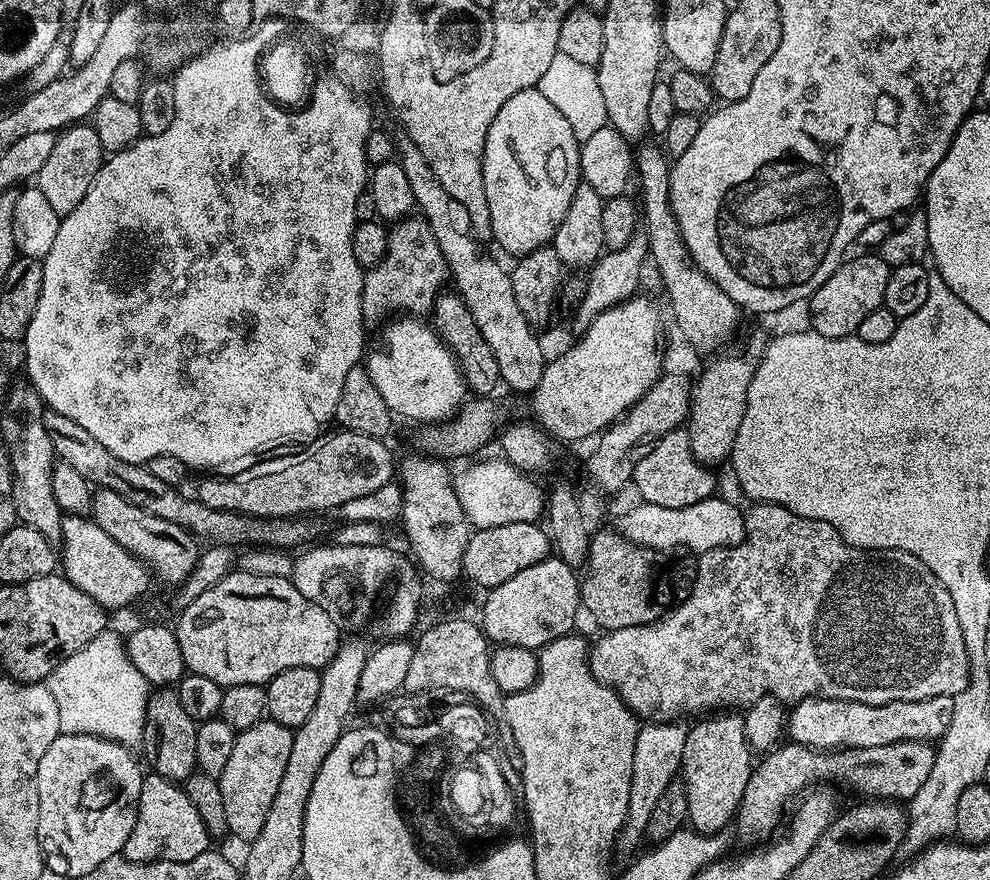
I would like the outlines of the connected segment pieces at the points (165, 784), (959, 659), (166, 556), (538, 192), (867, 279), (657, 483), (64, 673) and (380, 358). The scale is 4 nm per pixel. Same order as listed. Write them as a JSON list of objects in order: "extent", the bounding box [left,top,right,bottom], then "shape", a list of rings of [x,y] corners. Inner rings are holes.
[{"extent":[123,775,210,864],"shape":[[[145,775],[142,794],[138,802],[138,814],[134,818],[134,830],[126,838],[123,855],[130,862],[149,864],[155,860],[162,862],[190,862],[198,854],[209,851],[210,837],[198,806],[190,802],[183,787],[175,780],[164,776]]]},{"extent":[588,502,970,722],"shape":[[[756,502],[756,503],[753,503],[753,504],[752,504],[752,505],[751,505],[751,507],[752,507],[752,509],[750,509],[750,510],[749,510],[749,509],[747,509],[747,511],[745,511],[745,512],[744,512],[744,540],[743,540],[743,541],[742,541],[742,542],[741,542],[741,543],[740,543],[740,544],[733,544],[733,545],[732,545],[732,547],[731,547],[731,548],[719,548],[719,549],[718,549],[718,550],[710,550],[710,551],[709,551],[709,552],[701,552],[701,553],[699,553],[699,556],[698,556],[698,559],[697,559],[697,560],[700,560],[700,561],[698,561],[698,562],[697,562],[697,564],[696,564],[696,581],[694,581],[694,582],[693,582],[693,584],[692,584],[692,589],[690,589],[690,590],[689,590],[689,592],[688,592],[688,597],[686,597],[686,598],[685,598],[685,600],[684,600],[684,601],[682,601],[682,602],[681,602],[681,604],[680,604],[680,601],[679,601],[679,603],[677,603],[677,604],[676,604],[676,605],[675,605],[675,607],[673,607],[673,608],[672,608],[672,609],[671,609],[671,610],[669,610],[669,611],[667,611],[667,612],[665,612],[665,613],[664,613],[664,615],[663,615],[663,616],[661,616],[661,617],[660,617],[660,619],[659,619],[659,620],[655,620],[655,621],[654,621],[654,622],[650,622],[650,623],[649,623],[649,624],[643,624],[643,625],[642,625],[642,626],[626,626],[626,627],[625,627],[625,628],[614,628],[614,629],[611,629],[611,630],[608,630],[608,631],[605,631],[605,632],[604,632],[604,633],[603,633],[603,634],[600,634],[600,635],[604,635],[604,636],[600,636],[600,637],[598,637],[598,638],[597,638],[597,640],[596,640],[596,641],[595,641],[595,640],[594,640],[594,639],[593,639],[593,640],[592,640],[592,641],[591,641],[591,644],[590,644],[590,651],[589,651],[589,653],[588,653],[588,665],[589,665],[589,666],[590,666],[590,670],[591,670],[591,671],[592,671],[592,673],[593,673],[593,674],[594,674],[594,678],[595,678],[595,679],[596,679],[596,680],[600,680],[600,681],[602,681],[602,682],[603,682],[603,683],[604,683],[604,684],[605,684],[605,685],[606,685],[606,686],[610,686],[610,687],[611,687],[611,688],[615,688],[615,689],[616,689],[616,692],[617,692],[617,693],[618,693],[618,694],[619,694],[619,695],[620,695],[620,696],[621,696],[621,697],[622,697],[622,698],[623,698],[623,700],[624,700],[624,705],[626,705],[626,707],[628,707],[628,709],[629,709],[629,710],[631,710],[631,712],[634,712],[634,713],[636,713],[636,715],[637,715],[637,717],[639,717],[639,719],[640,719],[640,720],[641,720],[641,721],[644,721],[644,722],[672,722],[672,721],[675,721],[675,720],[676,720],[676,719],[677,719],[677,718],[684,718],[684,717],[680,717],[680,716],[692,716],[692,717],[691,717],[691,718],[696,718],[696,717],[699,717],[699,716],[700,716],[700,715],[701,715],[701,714],[712,714],[712,713],[715,713],[715,712],[716,712],[716,711],[717,711],[717,710],[744,710],[744,709],[747,709],[747,707],[748,707],[748,705],[750,705],[750,704],[753,704],[753,703],[754,703],[754,702],[758,702],[758,698],[762,698],[762,697],[763,697],[763,696],[766,696],[766,695],[770,695],[770,696],[772,696],[772,697],[774,697],[774,699],[776,699],[776,700],[778,700],[778,701],[780,701],[780,703],[781,703],[781,704],[783,704],[783,705],[785,705],[785,706],[791,706],[791,705],[793,705],[793,704],[797,704],[797,703],[798,703],[798,702],[799,702],[799,701],[800,701],[800,700],[805,700],[805,699],[806,699],[806,698],[810,698],[810,697],[811,697],[811,696],[817,696],[817,697],[818,697],[818,698],[830,698],[830,699],[831,699],[831,700],[849,700],[849,701],[850,701],[850,702],[862,702],[862,703],[863,703],[863,704],[869,704],[869,705],[870,705],[870,706],[878,706],[878,705],[879,705],[879,704],[885,704],[885,703],[886,703],[886,702],[914,702],[914,701],[915,701],[915,700],[921,700],[921,699],[922,699],[922,698],[938,698],[938,697],[939,697],[939,696],[951,696],[951,697],[953,697],[953,696],[956,696],[956,695],[958,695],[958,693],[960,693],[960,692],[963,692],[963,691],[964,691],[964,689],[965,689],[965,688],[967,688],[967,687],[969,687],[969,684],[970,684],[970,661],[969,661],[969,658],[968,658],[968,651],[967,651],[967,650],[965,650],[965,648],[964,648],[964,643],[963,643],[963,642],[962,642],[962,630],[961,630],[961,628],[960,628],[960,627],[959,627],[959,626],[958,626],[958,618],[957,618],[957,617],[956,617],[956,616],[955,616],[955,614],[954,614],[954,602],[953,602],[953,600],[951,600],[951,598],[950,598],[950,594],[949,594],[949,593],[948,593],[948,591],[947,591],[947,590],[946,590],[946,586],[942,586],[942,582],[938,582],[938,578],[934,578],[934,574],[933,574],[933,573],[932,573],[932,572],[931,572],[931,570],[929,570],[929,569],[928,569],[928,567],[927,567],[927,566],[925,566],[925,564],[923,564],[923,563],[922,563],[922,562],[918,562],[918,558],[914,558],[914,554],[910,554],[910,553],[909,553],[909,552],[903,552],[903,551],[902,551],[902,550],[898,550],[898,549],[897,549],[897,548],[887,548],[887,549],[886,549],[886,550],[870,550],[870,549],[869,549],[869,548],[855,548],[855,547],[854,547],[854,546],[850,546],[850,545],[849,545],[849,544],[848,544],[848,543],[846,543],[846,541],[845,541],[845,540],[844,540],[844,539],[842,539],[842,537],[840,537],[840,535],[839,535],[839,534],[838,534],[838,530],[834,530],[834,526],[830,526],[830,525],[829,525],[829,524],[827,524],[827,523],[826,523],[826,522],[818,522],[818,521],[817,521],[817,520],[815,520],[815,519],[814,519],[814,518],[802,518],[802,517],[801,517],[801,516],[799,516],[799,515],[798,515],[798,514],[794,514],[794,513],[793,513],[793,512],[791,512],[791,511],[790,511],[790,510],[786,510],[786,509],[785,509],[785,508],[784,508],[784,507],[782,507],[782,505],[780,505],[780,504],[761,504],[761,503],[759,503],[759,502]]]},{"extent":[90,487,201,585],"shape":[[[97,487],[92,493],[90,516],[98,526],[102,526],[102,530],[106,530],[106,534],[110,534],[110,538],[114,538],[119,544],[126,546],[126,550],[143,560],[154,573],[155,579],[157,576],[162,583],[178,585],[188,577],[190,570],[194,570],[201,549],[196,548],[197,541],[192,533],[166,518],[158,518],[158,514],[142,510],[142,506],[134,506],[134,502],[122,498],[122,494]]]},{"extent":[484,87,581,258],"shape":[[[539,87],[527,88],[511,96],[498,110],[498,118],[490,122],[484,147],[484,181],[486,182],[486,202],[490,202],[490,222],[492,240],[500,243],[512,258],[525,256],[545,247],[551,241],[556,228],[566,218],[574,190],[581,184],[580,146],[570,122],[548,99],[541,94]]]},{"extent":[810,254,892,338],"shape":[[[860,254],[845,259],[816,293],[810,297],[812,304],[811,331],[822,334],[826,338],[842,338],[855,334],[862,318],[870,314],[870,310],[878,310],[884,302],[886,294],[886,282],[890,278],[892,269],[887,262],[878,254]]]},{"extent":[631,426,717,506],"shape":[[[681,426],[670,430],[670,434],[661,436],[660,440],[636,463],[631,483],[636,484],[636,492],[641,501],[654,506],[688,506],[702,502],[717,495],[716,476],[707,464],[699,464],[690,450],[690,438],[687,427]]]},{"extent":[46,631,150,750],"shape":[[[112,631],[98,634],[82,650],[70,654],[48,675],[46,683],[58,702],[61,732],[105,736],[136,750],[144,743],[150,685],[142,670],[128,657],[125,637]]]},{"extent":[366,316,467,422],"shape":[[[400,316],[386,327],[382,347],[366,358],[366,367],[378,394],[400,417],[420,422],[442,422],[455,415],[467,397],[467,384],[453,354],[439,333],[416,316]]]}]

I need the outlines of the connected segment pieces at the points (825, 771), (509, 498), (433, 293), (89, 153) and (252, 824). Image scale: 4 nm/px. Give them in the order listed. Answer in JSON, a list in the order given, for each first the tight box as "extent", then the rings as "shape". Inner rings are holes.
[{"extent":[734,740,935,837],"shape":[[[907,740],[886,746],[839,750],[807,748],[805,744],[791,742],[781,743],[761,759],[765,759],[761,764],[759,761],[753,767],[750,782],[746,782],[740,808],[734,817],[735,827],[740,827],[744,836],[771,837],[781,827],[780,815],[783,814],[784,807],[786,812],[797,797],[821,782],[832,782],[828,780],[841,780],[846,787],[853,788],[860,798],[907,802],[926,783],[935,757],[935,747],[927,740]]]},{"extent":[454,458,546,529],"shape":[[[497,458],[497,460],[480,460],[469,468],[464,468],[460,473],[455,473],[454,487],[458,502],[462,502],[462,510],[466,514],[469,525],[473,529],[489,528],[490,526],[502,526],[506,522],[536,522],[541,519],[546,508],[546,496],[536,484],[531,484],[529,477],[516,468],[509,460]]]},{"extent":[362,218,449,321],"shape":[[[405,218],[393,223],[388,234],[386,254],[364,273],[362,314],[365,321],[387,321],[397,314],[431,313],[437,296],[445,287],[444,279],[447,281],[449,276],[446,258],[423,218]]]},{"extent":[38,123,105,218],"shape":[[[91,123],[73,124],[57,135],[54,150],[50,150],[50,158],[46,158],[46,166],[42,166],[38,177],[38,186],[42,194],[46,194],[54,214],[61,218],[70,214],[70,210],[74,210],[74,206],[78,206],[78,202],[86,198],[86,190],[90,190],[105,159],[104,147]]]},{"extent":[218,718,294,842],"shape":[[[265,718],[236,734],[234,750],[218,779],[228,832],[243,842],[251,842],[258,836],[266,814],[270,814],[270,802],[274,802],[274,794],[278,794],[286,761],[290,759],[290,745],[294,743],[292,733],[293,729]]]}]

